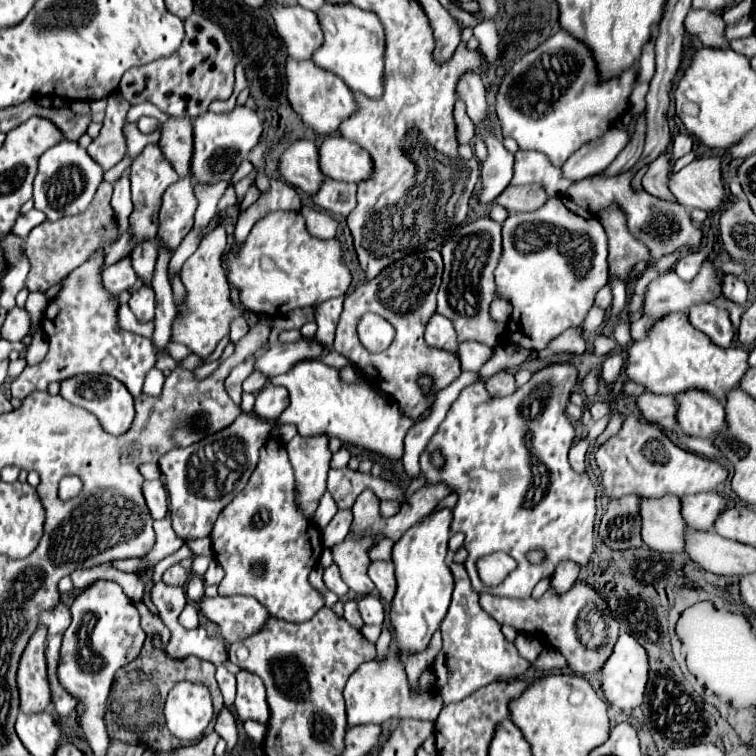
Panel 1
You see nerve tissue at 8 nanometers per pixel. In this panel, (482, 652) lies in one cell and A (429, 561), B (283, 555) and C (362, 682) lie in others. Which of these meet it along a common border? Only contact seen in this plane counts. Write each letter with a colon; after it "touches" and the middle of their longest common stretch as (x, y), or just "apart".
A: touches (451, 593)
B: apart
C: touches (439, 696)

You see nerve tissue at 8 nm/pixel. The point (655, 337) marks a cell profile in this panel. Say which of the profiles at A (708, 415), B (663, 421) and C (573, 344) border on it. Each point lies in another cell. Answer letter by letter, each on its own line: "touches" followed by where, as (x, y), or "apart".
A: touches (702, 390)
B: touches (660, 394)
C: apart

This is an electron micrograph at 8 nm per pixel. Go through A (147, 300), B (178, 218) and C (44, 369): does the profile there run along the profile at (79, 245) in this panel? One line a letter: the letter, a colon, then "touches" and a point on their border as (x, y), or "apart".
A: apart
B: apart
C: touches (80, 265)

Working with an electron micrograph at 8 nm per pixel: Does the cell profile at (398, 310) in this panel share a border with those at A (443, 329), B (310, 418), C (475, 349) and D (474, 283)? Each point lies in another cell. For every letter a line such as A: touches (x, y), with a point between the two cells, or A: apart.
A: touches (428, 343)
B: touches (383, 393)
C: touches (459, 361)
D: touches (441, 279)

